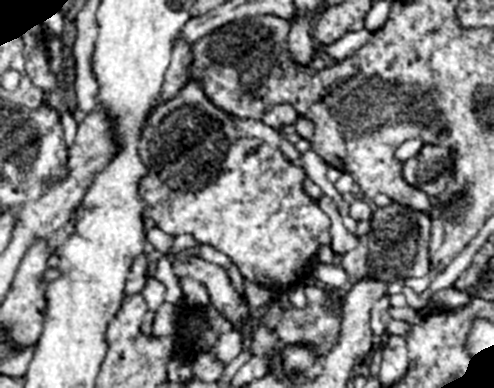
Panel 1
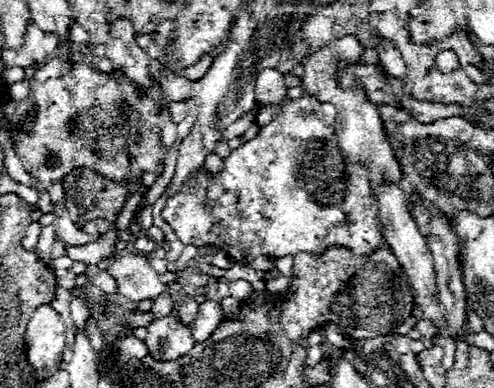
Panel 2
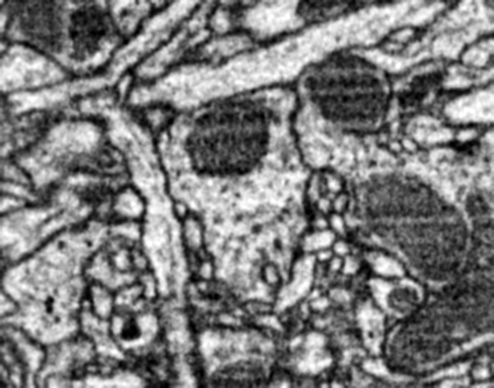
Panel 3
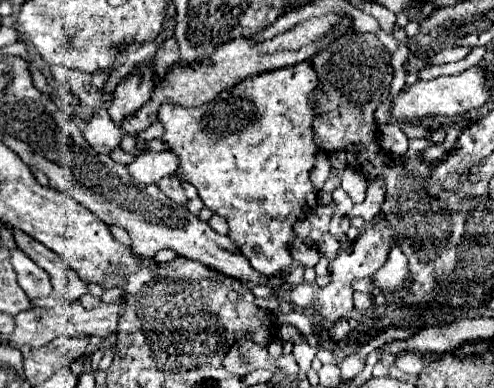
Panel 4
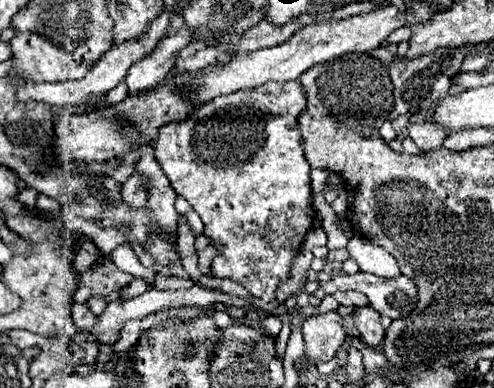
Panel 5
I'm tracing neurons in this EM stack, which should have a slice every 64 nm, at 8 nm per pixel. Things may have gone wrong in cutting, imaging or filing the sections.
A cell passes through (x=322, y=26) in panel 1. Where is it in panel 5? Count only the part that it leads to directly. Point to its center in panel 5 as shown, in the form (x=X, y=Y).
(x=428, y=136)

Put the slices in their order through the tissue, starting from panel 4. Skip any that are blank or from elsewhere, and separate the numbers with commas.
4, 2, 5, 3, 1

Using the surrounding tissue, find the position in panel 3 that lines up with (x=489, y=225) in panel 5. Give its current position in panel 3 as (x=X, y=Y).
(x=490, y=223)

